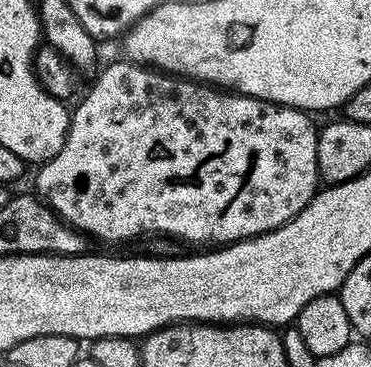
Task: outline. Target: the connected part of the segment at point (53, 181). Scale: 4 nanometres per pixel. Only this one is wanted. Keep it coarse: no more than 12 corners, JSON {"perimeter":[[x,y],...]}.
{"perimeter":[[115,60],[38,169],[92,241],[226,246],[319,191],[308,113]]}

